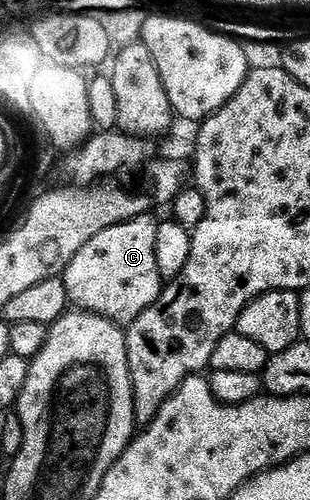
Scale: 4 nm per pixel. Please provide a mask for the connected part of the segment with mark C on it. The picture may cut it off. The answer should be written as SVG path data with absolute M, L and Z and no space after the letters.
M153 214L137 215L135 219L124 221L120 225L112 225L76 253L72 261L67 265L64 278L66 281L66 292L70 303L75 308L91 311L94 315L103 315L106 319L119 325L129 325L134 322L144 309L148 309L162 295L164 280L160 269L156 265L156 233L158 232L159 220Z

